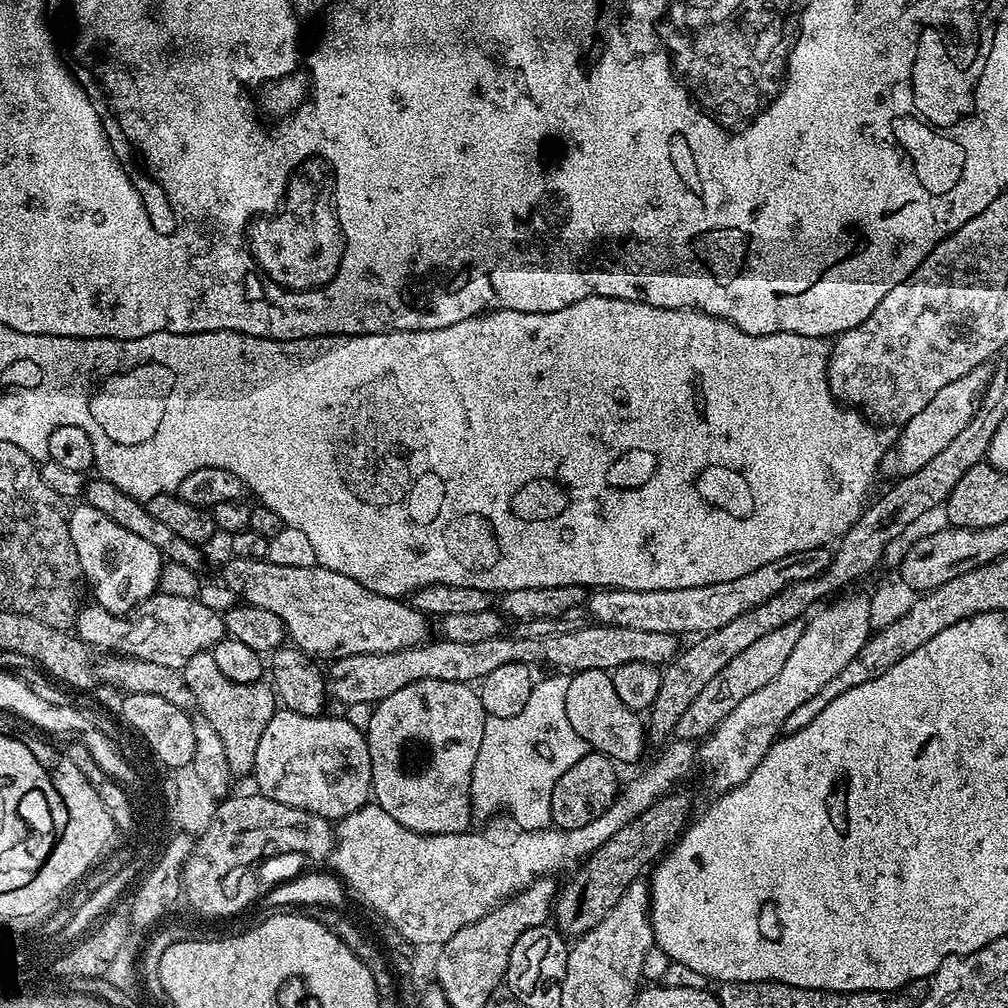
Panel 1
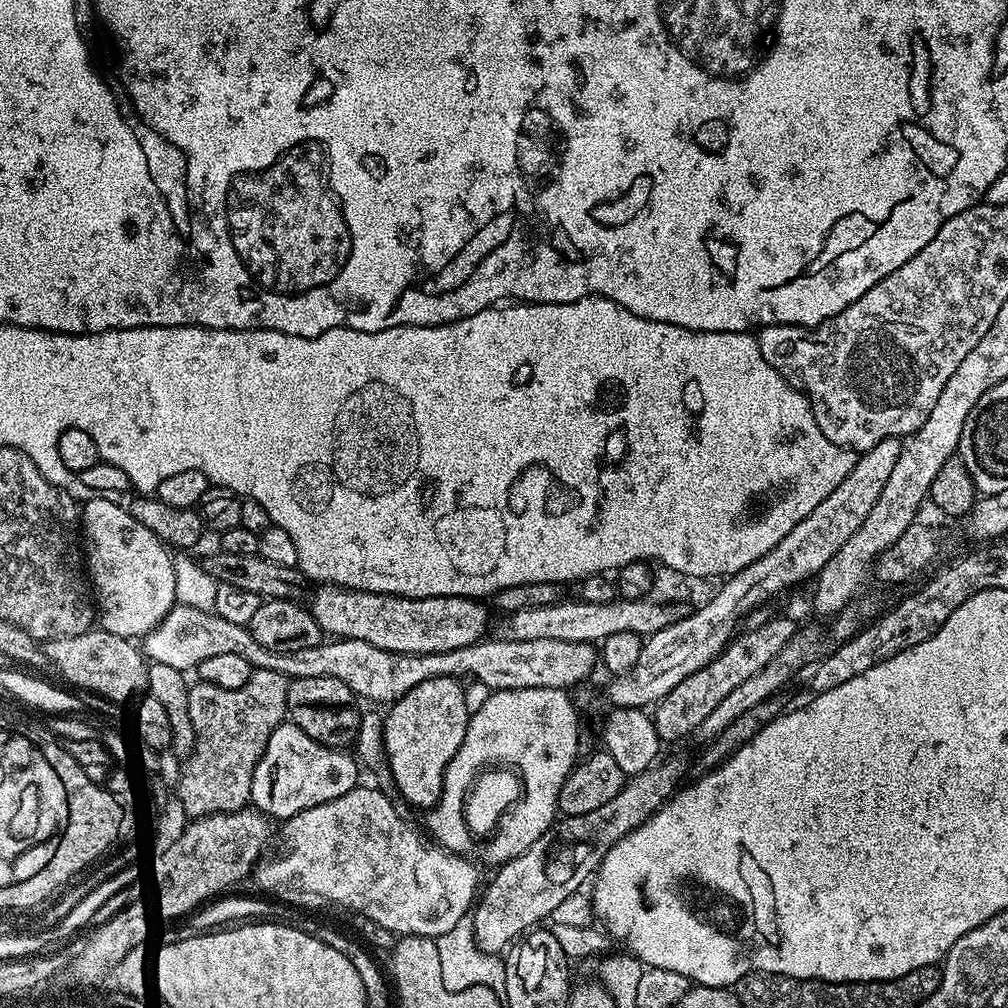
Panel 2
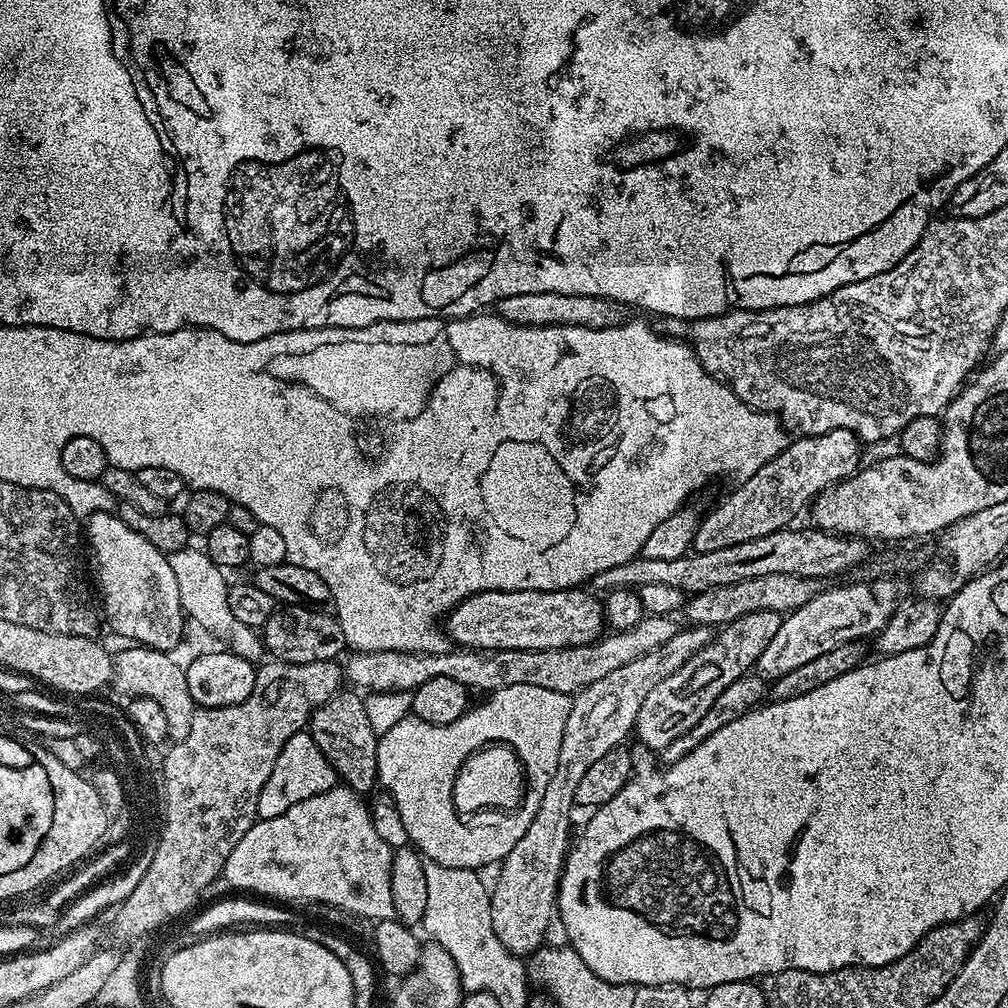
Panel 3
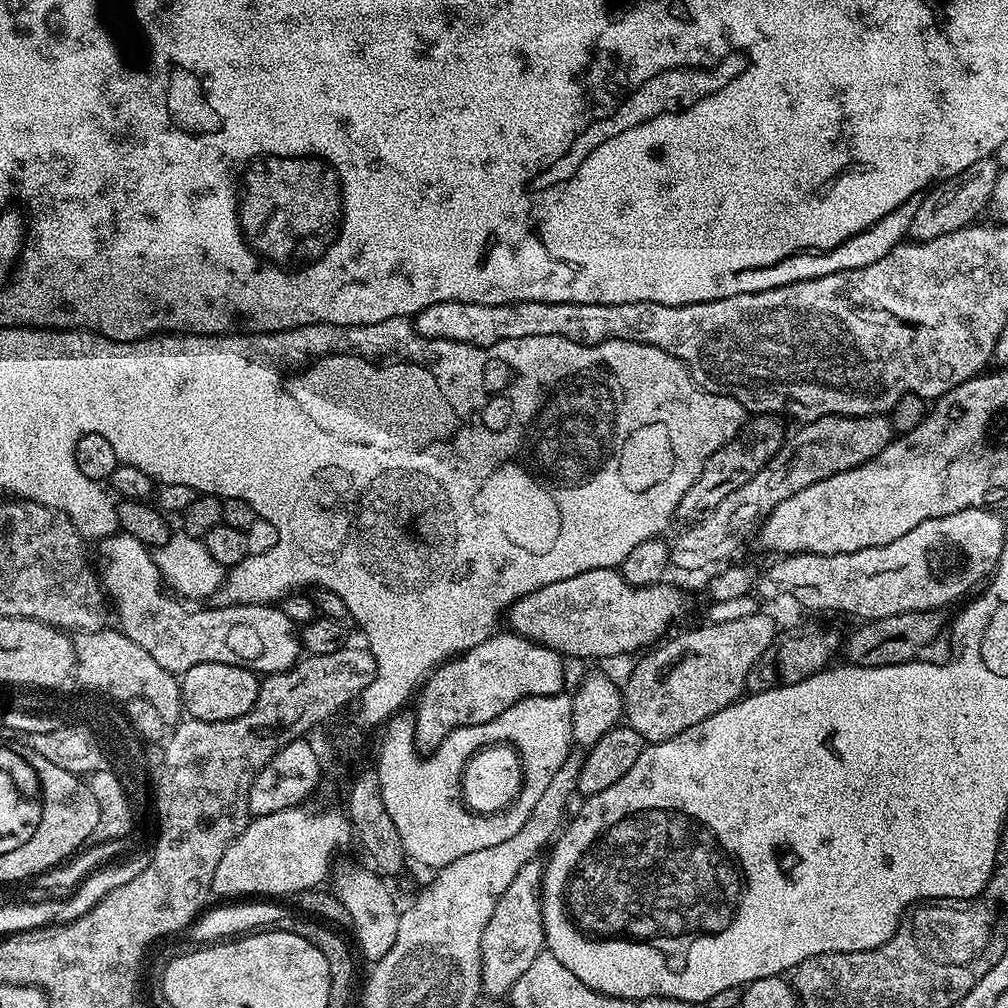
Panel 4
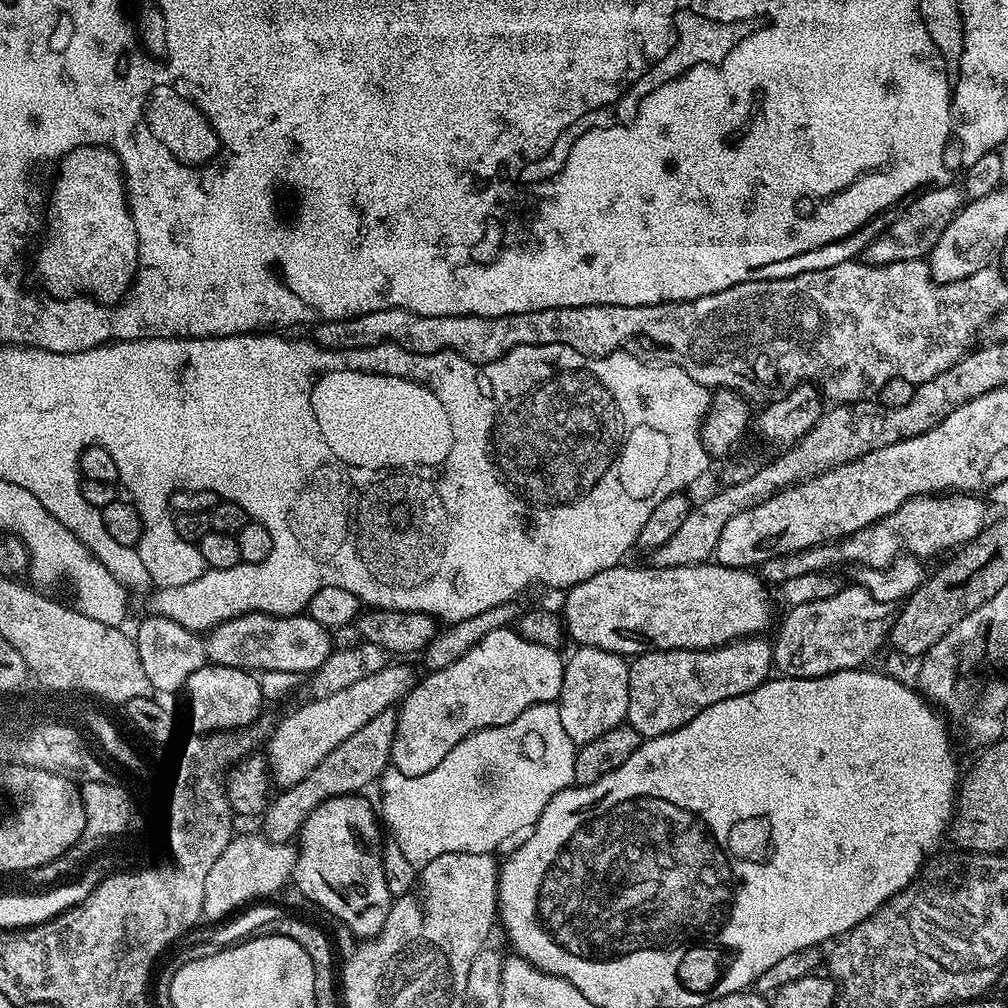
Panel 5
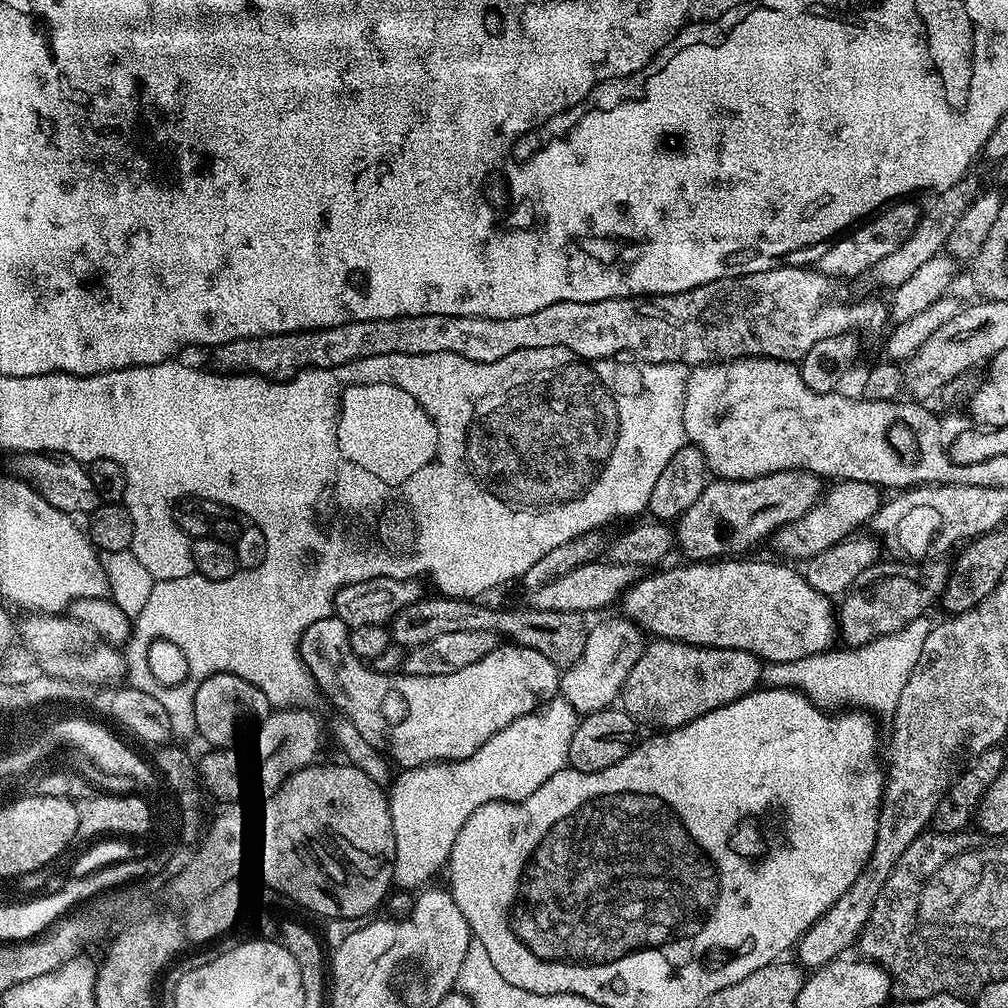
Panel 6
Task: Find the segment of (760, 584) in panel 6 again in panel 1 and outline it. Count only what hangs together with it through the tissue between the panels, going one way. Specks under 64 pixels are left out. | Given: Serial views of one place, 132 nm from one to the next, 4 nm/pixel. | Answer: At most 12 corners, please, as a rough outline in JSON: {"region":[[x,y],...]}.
{"region":[[229,559],[222,583],[305,657],[396,652],[429,617],[319,566]]}

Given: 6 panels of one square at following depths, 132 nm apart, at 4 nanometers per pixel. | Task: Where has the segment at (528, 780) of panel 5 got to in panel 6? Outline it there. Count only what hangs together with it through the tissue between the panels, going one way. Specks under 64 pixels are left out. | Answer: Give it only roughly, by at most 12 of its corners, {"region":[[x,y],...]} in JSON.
{"region":[[541,704],[465,760],[401,771],[395,887],[423,889],[476,796],[519,802],[568,764],[577,712]]}

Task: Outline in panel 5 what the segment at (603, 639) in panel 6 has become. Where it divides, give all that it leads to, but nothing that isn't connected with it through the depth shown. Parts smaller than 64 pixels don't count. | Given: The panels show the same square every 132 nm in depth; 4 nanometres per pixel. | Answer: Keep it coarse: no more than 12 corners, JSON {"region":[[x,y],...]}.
{"region":[[601,648],[567,657],[558,707],[570,742],[628,719],[629,661]]}

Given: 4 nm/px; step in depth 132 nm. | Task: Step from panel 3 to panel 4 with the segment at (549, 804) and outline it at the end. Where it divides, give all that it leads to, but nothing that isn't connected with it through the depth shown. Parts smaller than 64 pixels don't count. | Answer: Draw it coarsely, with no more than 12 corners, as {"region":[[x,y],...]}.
{"region":[[526,861],[480,943],[489,997],[545,951],[542,868]]}

